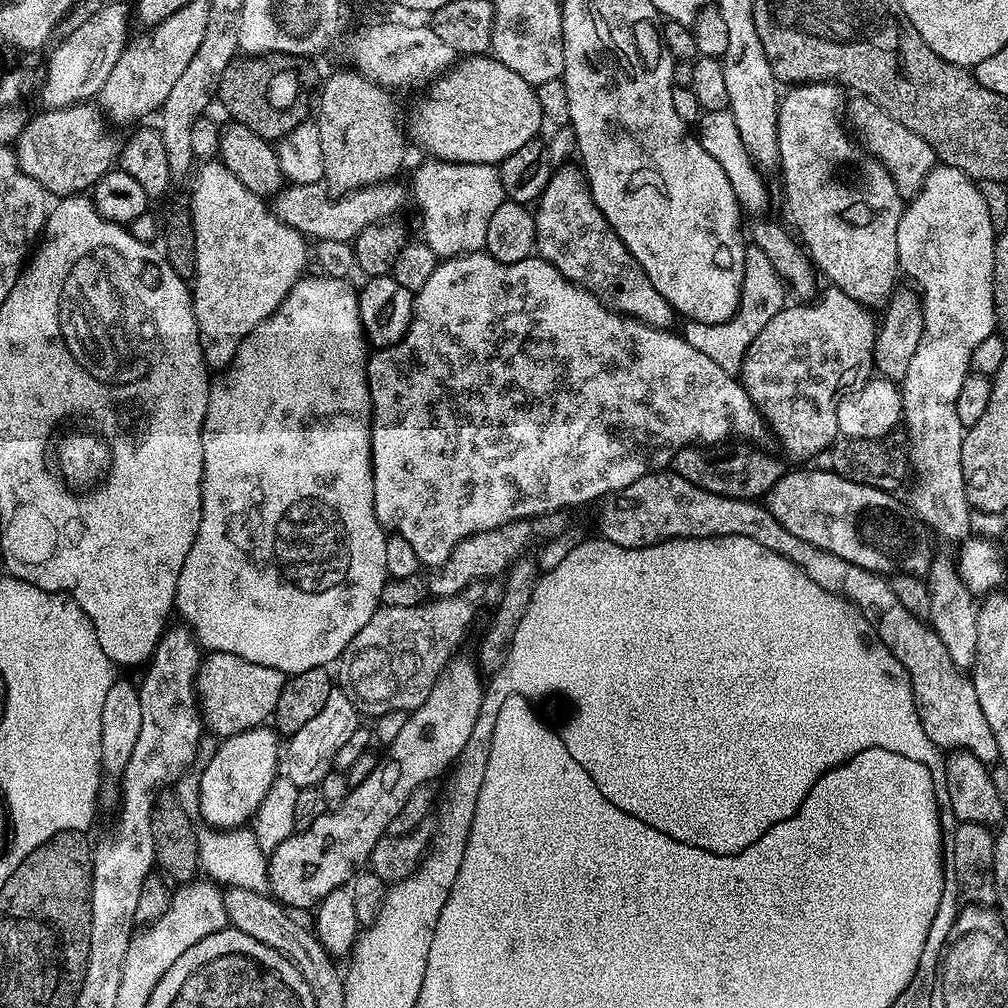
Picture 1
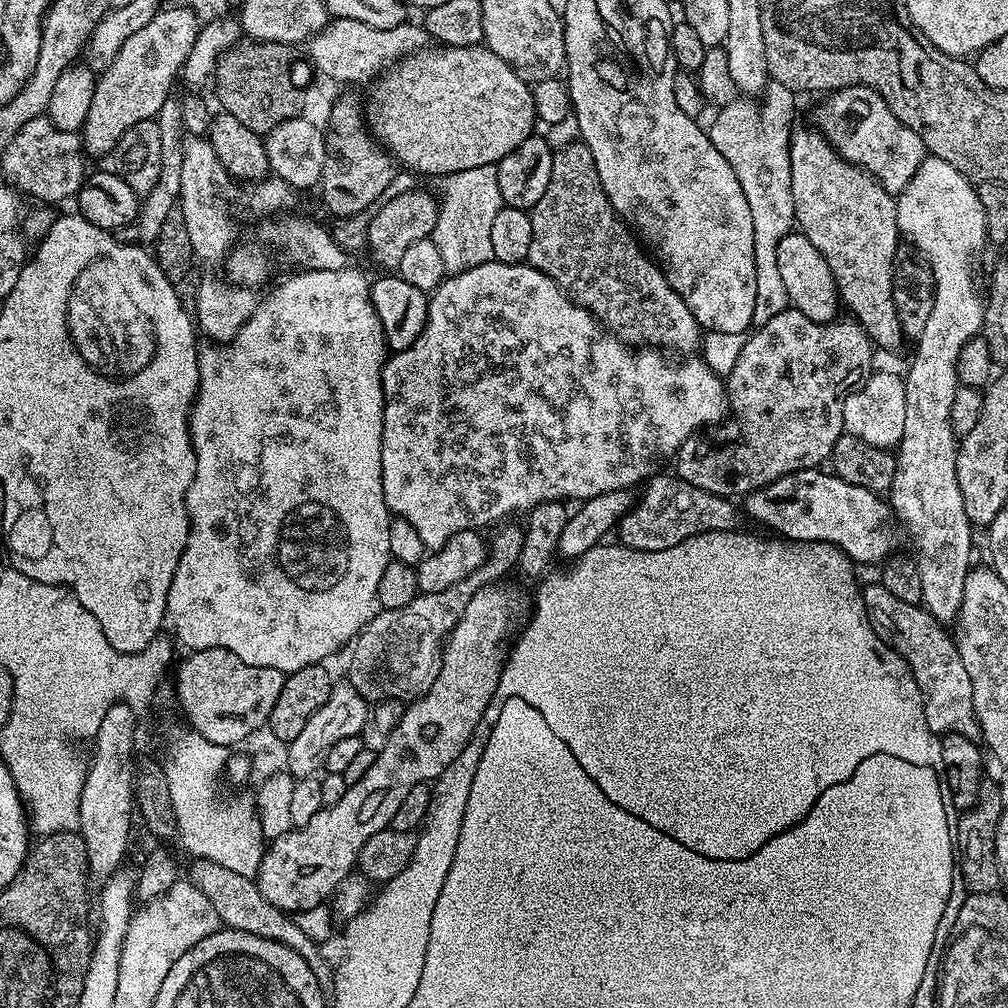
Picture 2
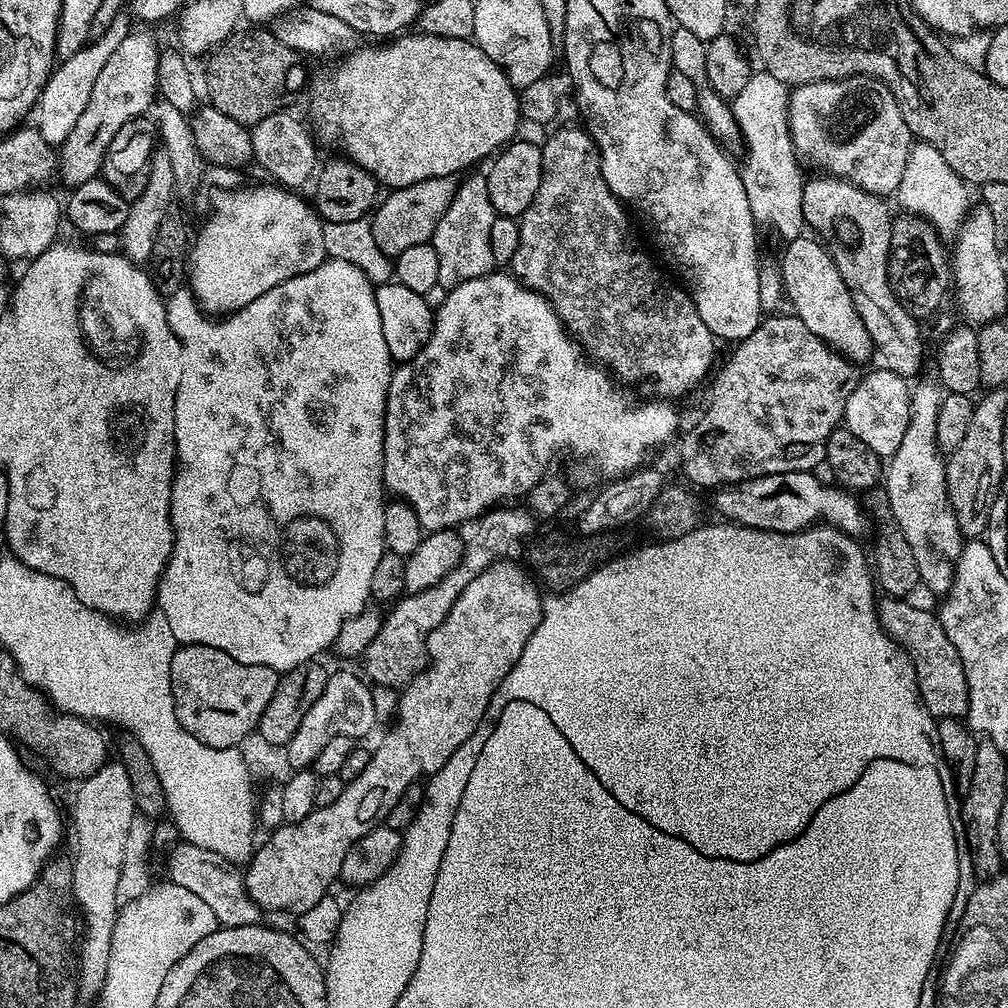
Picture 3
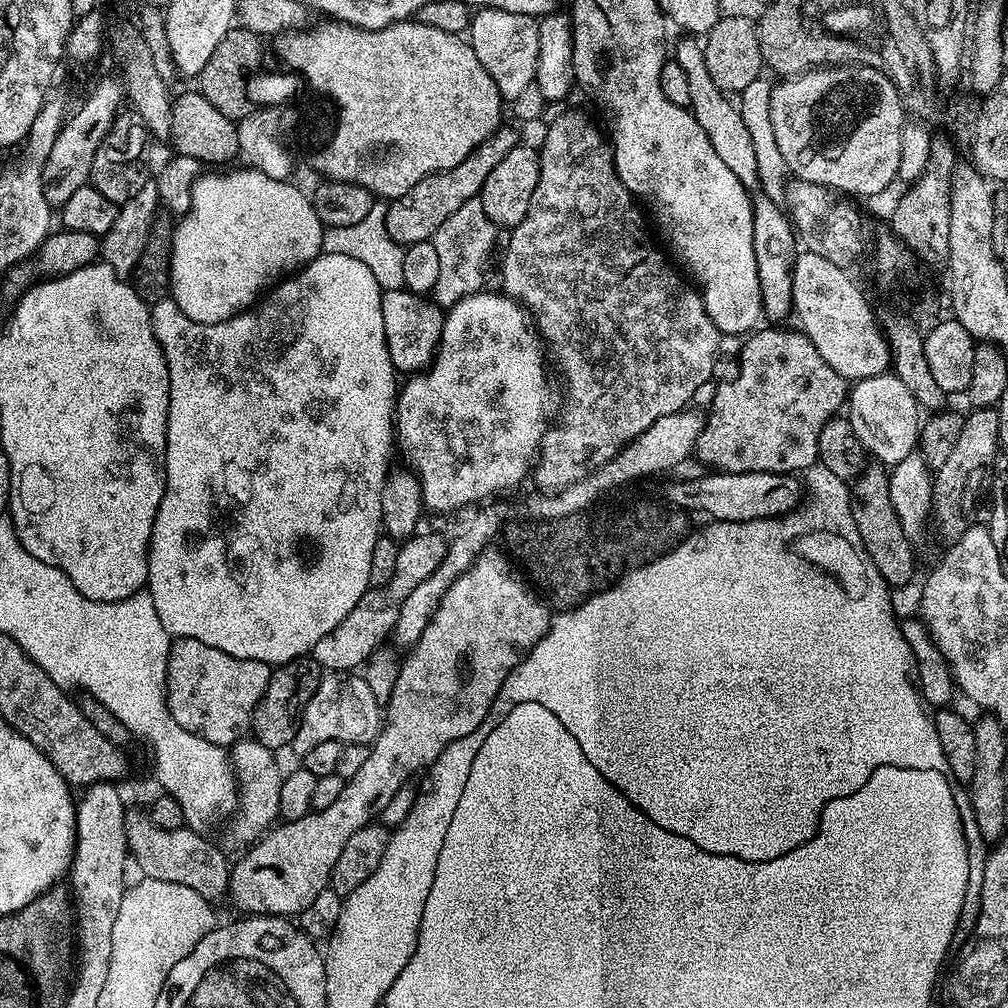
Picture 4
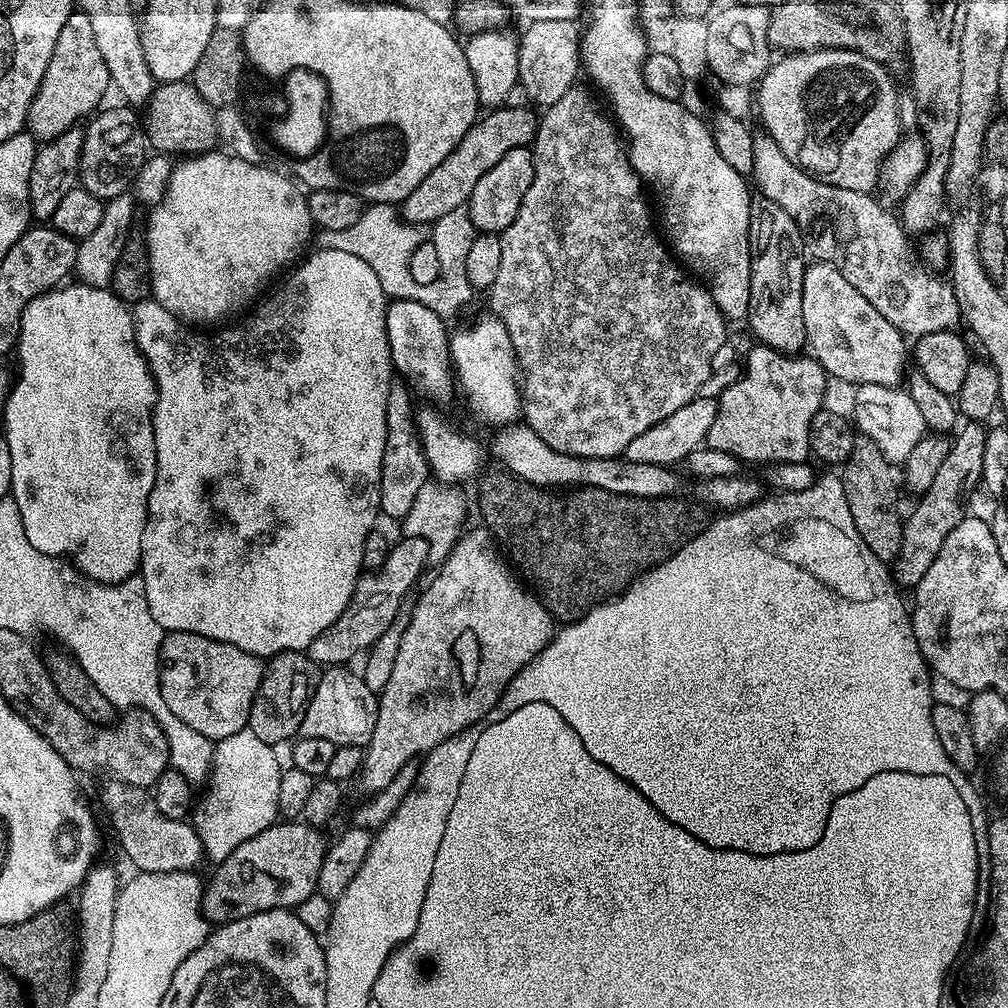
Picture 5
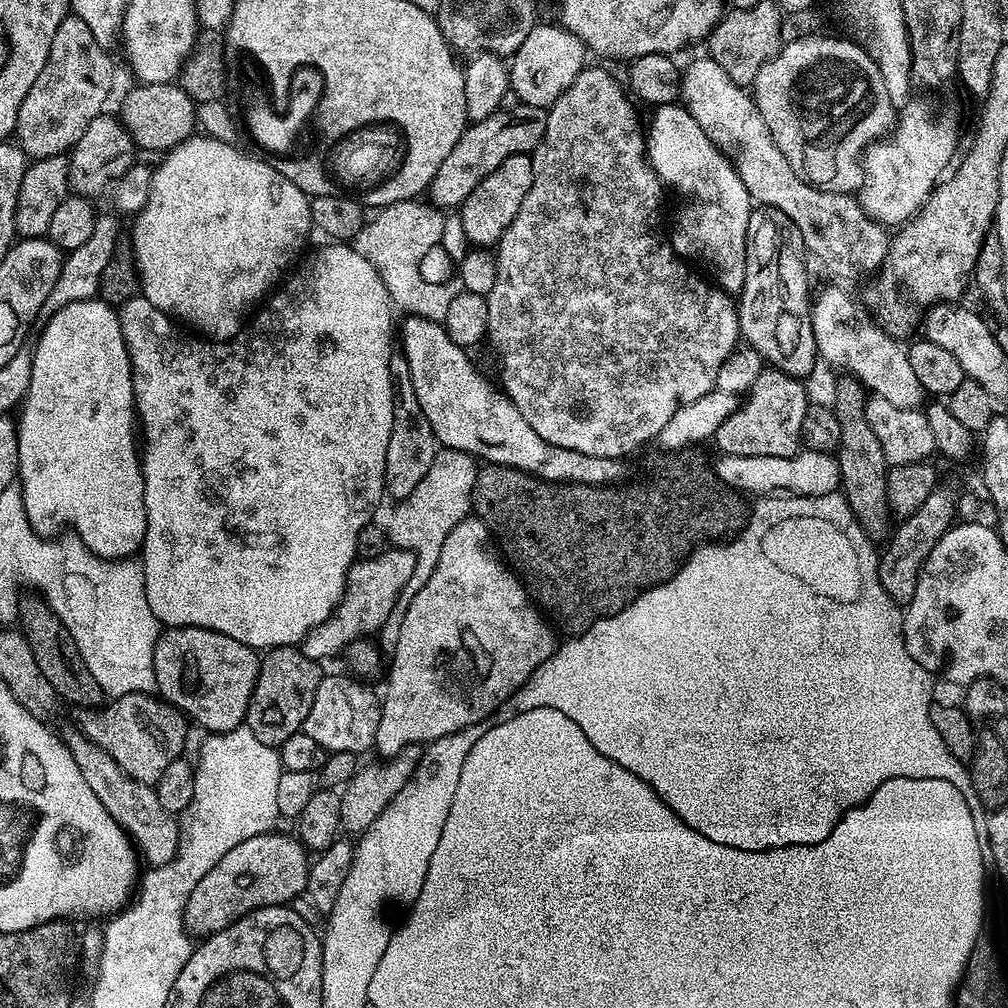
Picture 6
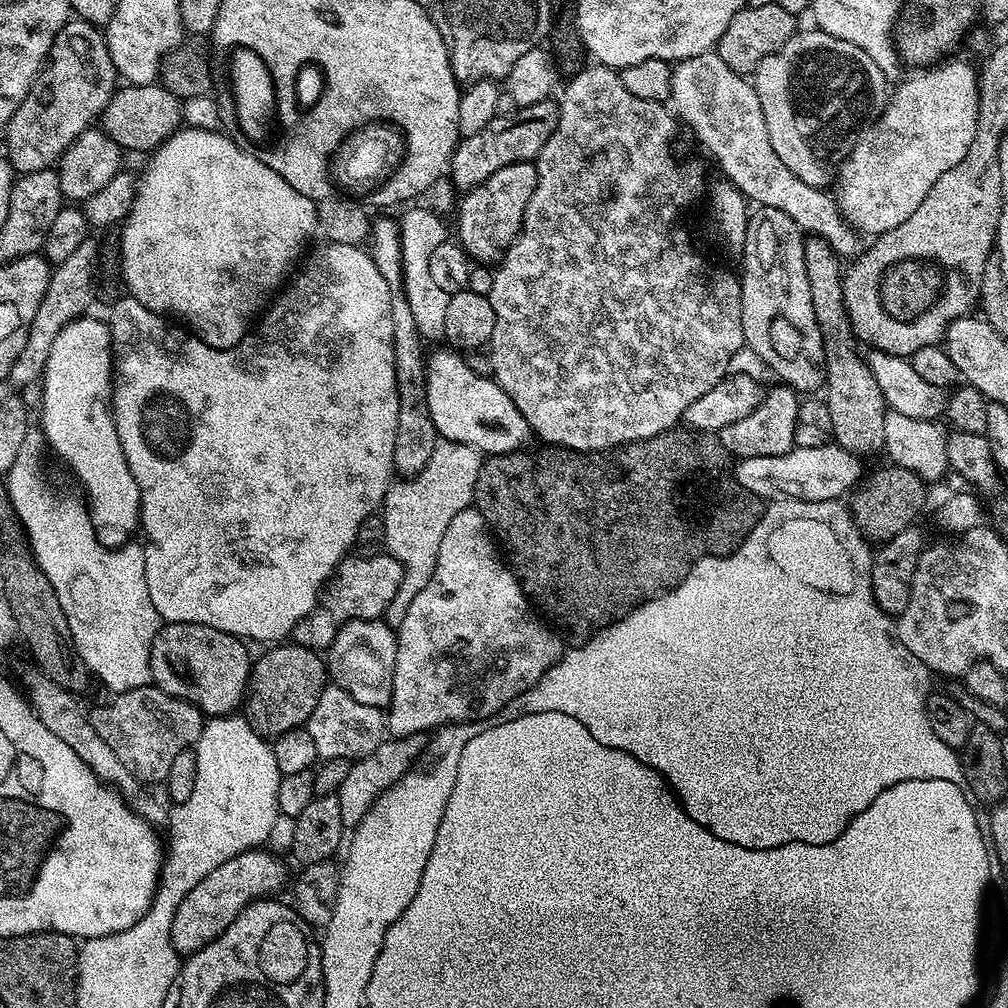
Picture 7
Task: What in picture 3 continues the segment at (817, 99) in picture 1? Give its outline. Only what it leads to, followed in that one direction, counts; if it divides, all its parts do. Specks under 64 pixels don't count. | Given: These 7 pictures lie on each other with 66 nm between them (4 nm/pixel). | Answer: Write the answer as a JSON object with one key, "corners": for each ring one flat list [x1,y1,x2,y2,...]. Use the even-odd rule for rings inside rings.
{"corners":[[816,174,813,180,805,179,801,200,804,222,809,229,817,228,820,232,828,232,839,224,849,224,856,231,856,241,849,248,840,248,834,252,838,272,850,292,858,318,862,320,866,333,872,339,875,355,880,355,879,363,904,380,911,381,912,376,916,375,919,377,919,372,924,368,921,321,911,316,906,306,902,306,902,302,894,298,894,290,890,290,888,255,894,216,893,213,888,213,888,208,884,205,887,203,848,180,827,174]]}

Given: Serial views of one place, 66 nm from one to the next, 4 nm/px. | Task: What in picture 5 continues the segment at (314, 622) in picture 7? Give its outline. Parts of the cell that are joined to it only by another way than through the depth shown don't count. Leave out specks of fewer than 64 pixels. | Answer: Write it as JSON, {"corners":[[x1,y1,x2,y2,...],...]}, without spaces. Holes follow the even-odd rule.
{"corners":[[408,536,391,545,386,562,374,574,361,575,356,584,354,594,346,606,346,610,306,650,306,655,321,666,344,666,356,655,367,653,378,642,378,638,390,630,390,622,394,622,394,614,409,599,408,591,415,586,429,567,428,543,426,538]]}

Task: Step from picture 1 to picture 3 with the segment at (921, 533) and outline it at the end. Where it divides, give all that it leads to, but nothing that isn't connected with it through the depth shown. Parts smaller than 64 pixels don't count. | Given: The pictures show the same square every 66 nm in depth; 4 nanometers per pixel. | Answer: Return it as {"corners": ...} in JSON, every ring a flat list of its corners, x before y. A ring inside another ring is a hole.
{"corners":[[812,472,764,475,762,478,717,488,714,496,716,508,723,519,741,527,766,529,770,532,799,532,821,522,858,536,866,521,863,505,858,504,859,499,853,493,817,480]]}

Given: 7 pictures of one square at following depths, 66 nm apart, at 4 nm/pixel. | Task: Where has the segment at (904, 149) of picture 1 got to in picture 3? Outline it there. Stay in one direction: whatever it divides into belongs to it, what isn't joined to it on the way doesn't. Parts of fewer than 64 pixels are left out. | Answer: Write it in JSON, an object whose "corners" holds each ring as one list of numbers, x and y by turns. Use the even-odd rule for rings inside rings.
{"corners":[[851,76,795,85,788,97,788,128,793,150,805,165,813,164,821,173,848,180,881,198,891,197,898,190,902,170,906,170,906,158,914,143,913,134,902,118,902,110,898,110,894,94,890,94,887,86,873,76]]}

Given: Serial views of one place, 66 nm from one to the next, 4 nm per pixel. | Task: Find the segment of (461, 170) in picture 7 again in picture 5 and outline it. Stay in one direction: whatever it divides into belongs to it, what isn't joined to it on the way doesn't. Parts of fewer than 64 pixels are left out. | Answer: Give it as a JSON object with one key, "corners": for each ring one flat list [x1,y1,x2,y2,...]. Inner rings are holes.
{"corners":[[505,106,481,115,460,145,441,164,434,166,434,170,430,170,430,174,418,184,414,194,410,194,410,198,406,198,402,205,402,215,409,224,431,226,438,218,461,211,474,194,474,186,478,186,486,170,502,162,502,158,510,150,528,148,535,141,538,127,537,113,532,113,531,107,528,107,529,109,512,107]]}

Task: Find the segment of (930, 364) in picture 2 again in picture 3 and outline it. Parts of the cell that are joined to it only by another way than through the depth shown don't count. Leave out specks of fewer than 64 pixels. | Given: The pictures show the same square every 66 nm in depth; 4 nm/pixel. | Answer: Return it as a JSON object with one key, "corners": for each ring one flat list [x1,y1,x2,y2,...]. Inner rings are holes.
{"corners":[[923,142,913,143,910,154,906,158,906,170,902,170,902,182,898,182,898,190,894,194,894,200,901,204,905,213,920,216,928,221,941,237,952,238,959,232,965,216,970,211,968,204,969,185,961,180,954,170,934,150,934,146],[935,379,923,380,917,388,915,385,911,389,910,422,898,450,887,457,882,490,888,495,893,522,902,530,906,542,910,542,910,550,914,550,921,585,932,592,947,594,966,540,950,506,944,469,946,460,936,441,942,389]]}

